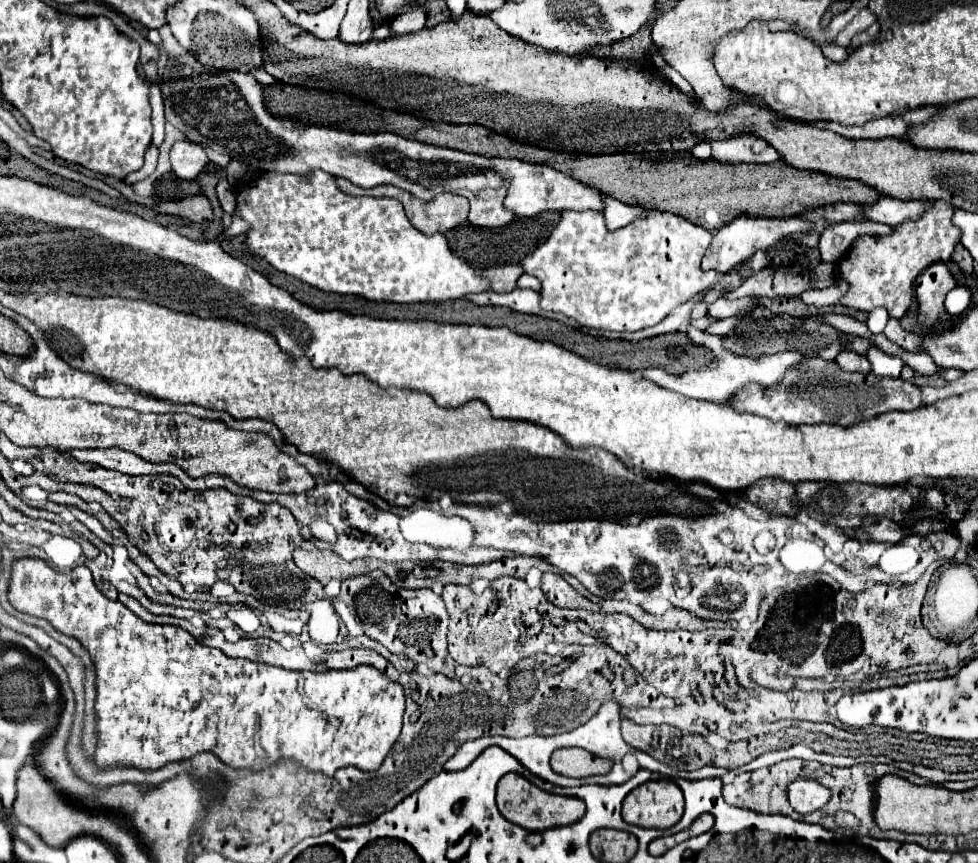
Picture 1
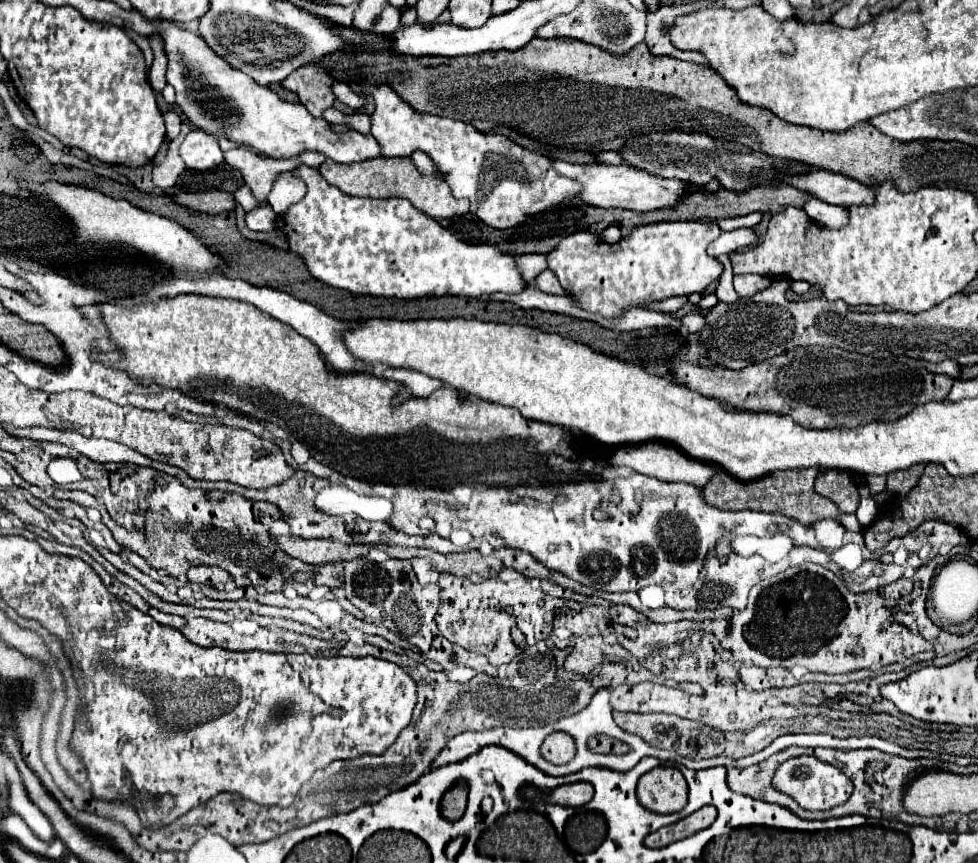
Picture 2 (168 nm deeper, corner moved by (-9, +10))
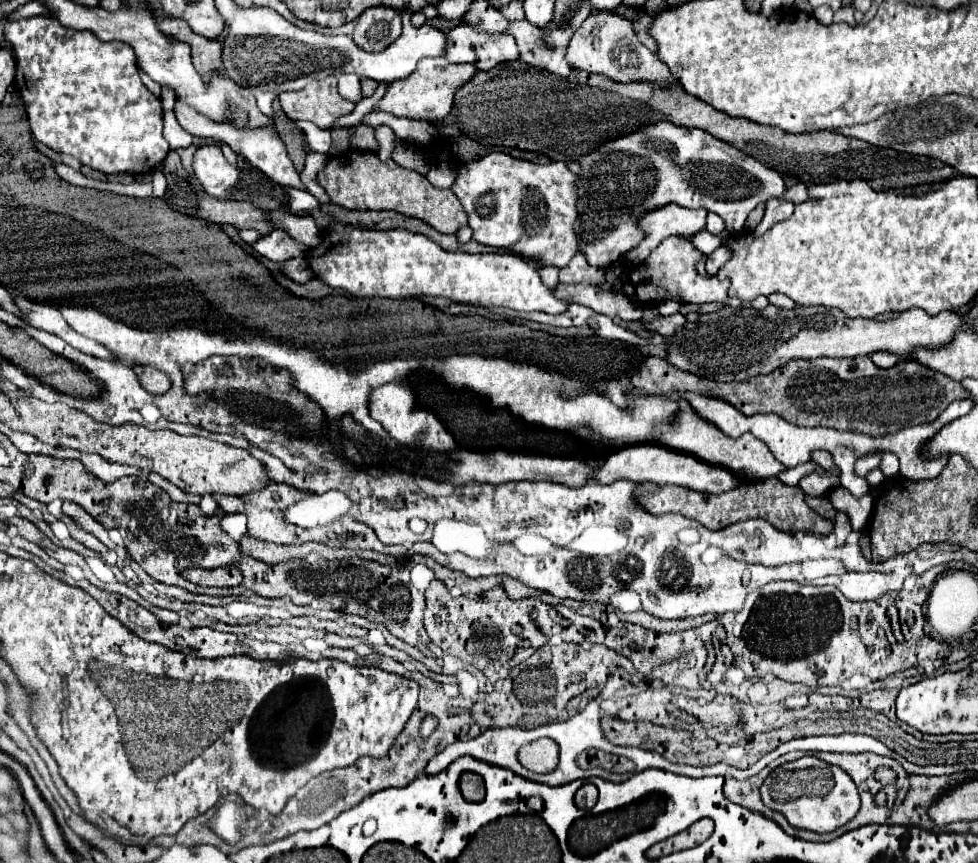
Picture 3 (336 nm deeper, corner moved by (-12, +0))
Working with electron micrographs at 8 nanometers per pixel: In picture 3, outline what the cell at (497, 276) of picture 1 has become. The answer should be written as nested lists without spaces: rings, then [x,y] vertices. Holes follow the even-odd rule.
[[[542,267],[542,269],[538,269],[538,273],[546,287],[554,289],[558,285],[558,267]]]

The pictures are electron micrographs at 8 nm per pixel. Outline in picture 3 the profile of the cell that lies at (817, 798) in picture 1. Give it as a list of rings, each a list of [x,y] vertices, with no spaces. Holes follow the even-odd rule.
[[[812,755],[776,767],[764,779],[760,795],[762,803],[772,811],[782,813],[792,827],[814,833],[836,831],[838,827],[846,825],[860,809],[860,797],[854,781],[838,765],[828,765],[826,761],[818,761]]]

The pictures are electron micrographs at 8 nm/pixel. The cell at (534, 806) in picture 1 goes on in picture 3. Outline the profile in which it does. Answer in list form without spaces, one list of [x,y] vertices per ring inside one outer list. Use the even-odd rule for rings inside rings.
[[[584,783],[576,793],[576,807],[578,809],[592,809],[598,799],[598,789],[592,783]]]

